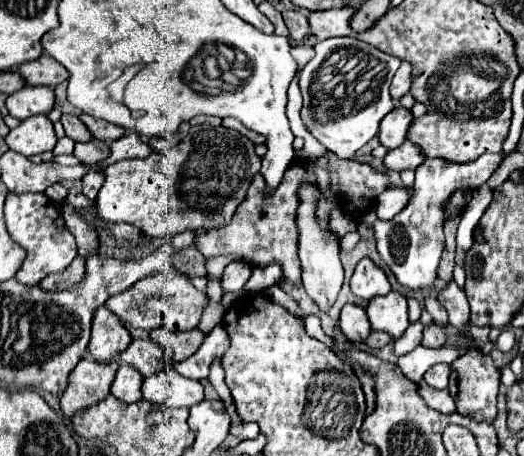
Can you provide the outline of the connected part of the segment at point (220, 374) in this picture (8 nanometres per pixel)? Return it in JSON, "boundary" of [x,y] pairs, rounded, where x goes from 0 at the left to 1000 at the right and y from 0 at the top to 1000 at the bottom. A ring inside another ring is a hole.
{"boundary":[[[422,787],[410,789],[403,798],[397,831],[414,857],[422,877],[427,882],[429,897],[441,912],[443,923],[462,925],[458,912],[452,906],[450,888],[443,871],[443,864],[427,833],[429,820],[422,803]]]}

